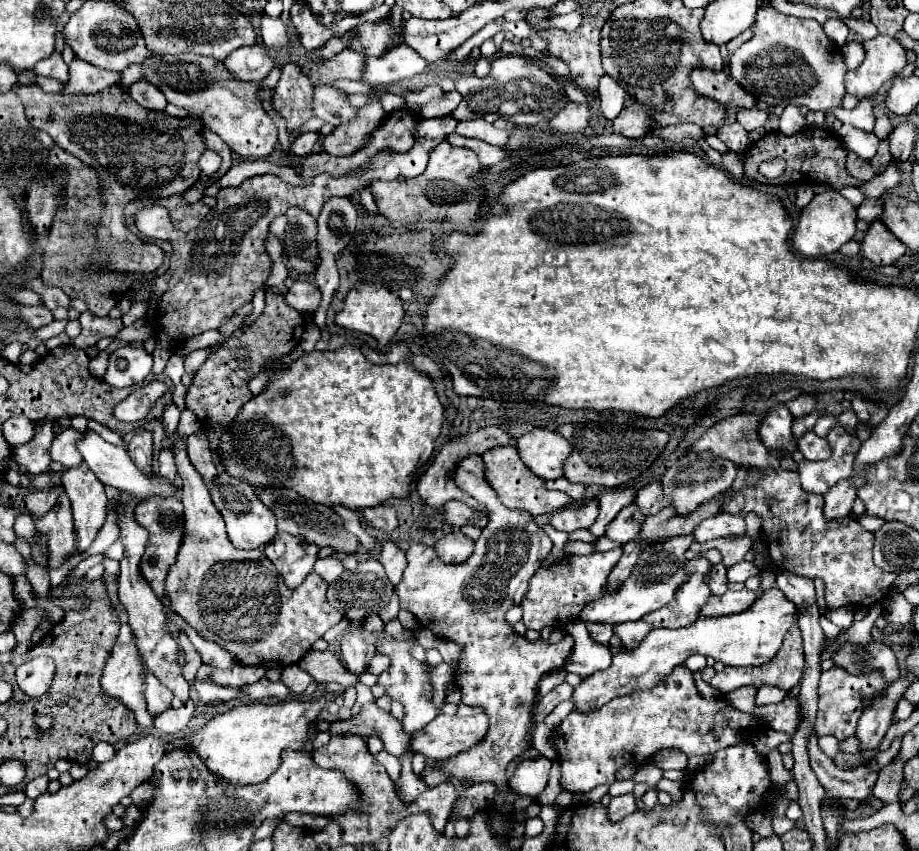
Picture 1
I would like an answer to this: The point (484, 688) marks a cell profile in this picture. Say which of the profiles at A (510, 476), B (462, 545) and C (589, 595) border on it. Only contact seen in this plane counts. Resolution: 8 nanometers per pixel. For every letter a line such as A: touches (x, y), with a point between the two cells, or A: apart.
A: touches (497, 493)
B: touches (453, 563)
C: touches (528, 585)

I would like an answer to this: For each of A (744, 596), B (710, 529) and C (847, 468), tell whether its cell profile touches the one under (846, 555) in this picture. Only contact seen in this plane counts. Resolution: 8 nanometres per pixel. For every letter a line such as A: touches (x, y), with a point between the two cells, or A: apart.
A: apart
B: touches (732, 514)
C: touches (803, 487)

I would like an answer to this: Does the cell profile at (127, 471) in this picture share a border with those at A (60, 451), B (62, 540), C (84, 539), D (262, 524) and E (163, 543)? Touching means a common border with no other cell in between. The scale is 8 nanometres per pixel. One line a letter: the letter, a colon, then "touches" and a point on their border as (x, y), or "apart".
A: touches (77, 447)
B: apart
C: touches (94, 473)
D: apart
E: touches (158, 496)

